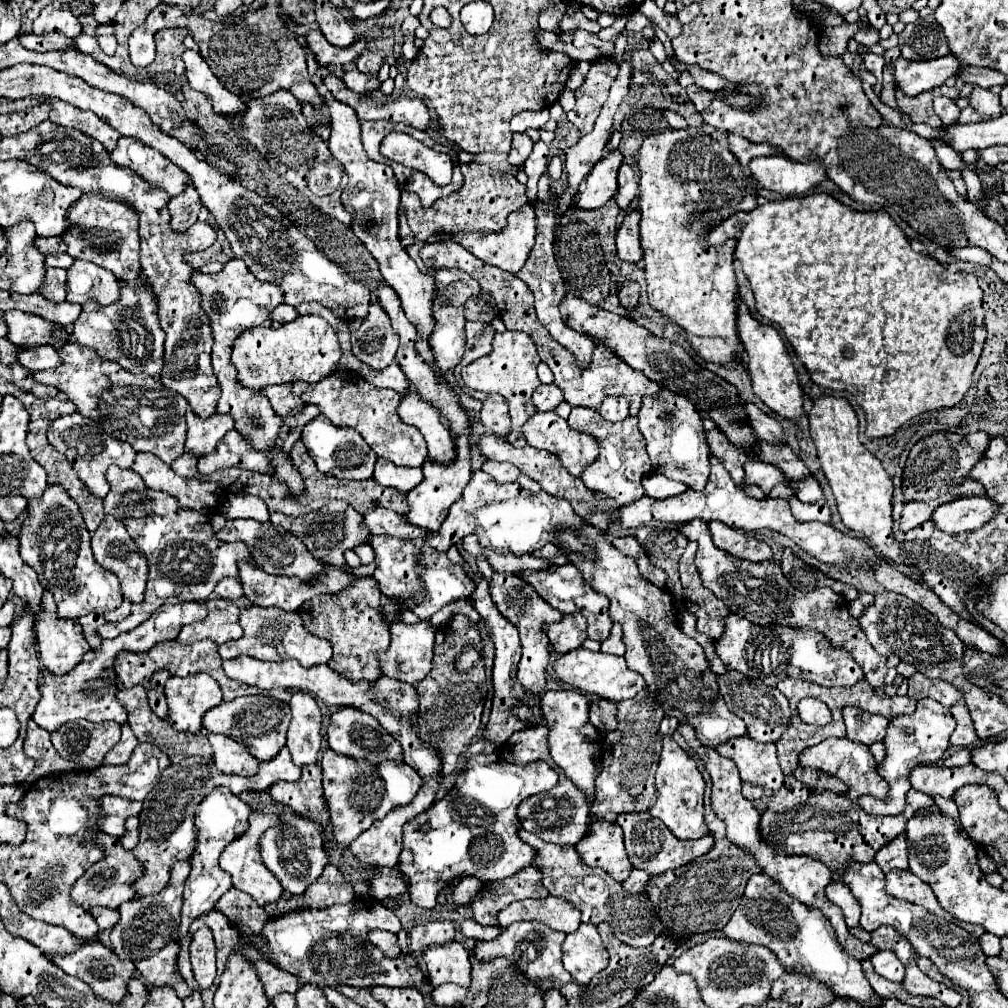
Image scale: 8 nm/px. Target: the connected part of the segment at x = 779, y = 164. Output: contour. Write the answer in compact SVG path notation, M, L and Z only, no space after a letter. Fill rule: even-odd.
M780 155L756 157L748 163L750 175L764 187L782 195L802 195L826 179L822 163L798 163Z

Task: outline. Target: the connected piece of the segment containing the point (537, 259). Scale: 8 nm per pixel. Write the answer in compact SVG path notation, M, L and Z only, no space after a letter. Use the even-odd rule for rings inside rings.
M538 201L532 203L534 211L536 211L536 225L538 225L538 233L536 233L536 243L530 251L530 259L526 261L526 267L522 267L522 271L518 273L518 277L530 287L530 291L536 297L536 315L538 321L548 329L548 333L562 345L566 347L572 355L578 367L588 367L592 363L592 353L594 353L594 341L586 339L586 335L578 335L578 331L570 331L570 327L566 327L562 323L562 315L558 311L558 303L562 299L562 295L566 295L564 289L564 281L562 275L556 267L556 257L554 257L554 227L556 227L556 219L554 215L550 215L550 211L542 211L542 207L538 207Z

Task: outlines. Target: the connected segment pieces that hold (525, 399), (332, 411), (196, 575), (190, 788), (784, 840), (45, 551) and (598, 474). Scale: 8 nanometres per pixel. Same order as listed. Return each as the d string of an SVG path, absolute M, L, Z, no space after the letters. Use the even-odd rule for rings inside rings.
M504 331L494 335L494 351L488 357L478 359L476 363L470 363L462 369L462 381L466 387L474 391L488 391L488 393L500 393L510 403L510 417L512 417L512 431L508 435L508 441L514 447L524 447L526 439L522 435L522 425L526 419L530 419L536 409L532 403L532 393L540 385L540 379L536 375L536 365L540 363L538 353L534 351L534 341L520 331Z
M334 371L318 383L294 383L292 393L304 403L316 405L322 415L326 415L334 425L356 429L378 457L406 467L422 467L424 459L428 457L426 441L422 439L420 431L412 425L406 425L398 417L396 409L400 395L392 389L374 387L350 371Z
M110 465L108 471L106 471L106 479L108 479L108 483L110 483L110 493L104 497L104 511L106 511L106 515L112 515L112 517L116 517L116 519L120 519L120 521L126 523L126 529L128 529L130 537L134 539L136 547L138 547L140 553L148 559L150 575L148 575L148 583L146 583L146 597L144 597L144 601L138 603L138 605L132 605L132 611L130 611L130 615L128 615L126 619L116 621L116 623L104 623L102 627L98 627L98 635L100 635L102 639L114 639L114 637L118 637L118 635L122 635L122 633L126 633L126 631L136 629L140 623L144 623L146 619L150 619L150 615L152 615L168 597L178 597L178 599L182 599L182 601L206 601L206 599L212 595L212 591L214 591L214 587L218 585L218 581L222 581L224 577L234 577L234 579L238 579L238 559L248 559L248 561L252 563L250 553L246 551L246 545L244 545L244 543L224 543L224 541L218 541L218 539L214 537L214 531L212 531L210 523L208 523L208 517L204 517L204 515L200 515L200 513L196 513L196 511L182 511L182 509L178 507L178 501L176 501L174 497L170 497L170 495L166 495L166 493L162 493L162 491L148 489L148 487L142 483L142 477L136 475L136 471L132 471L132 469L120 469L120 467L116 467L116 465Z
M286 747L270 763L260 763L258 775L254 775L254 779L224 775L214 767L212 759L204 759L204 757L188 757L188 759L182 759L180 763L176 763L176 765L166 767L162 771L158 783L150 791L150 795L144 799L144 807L142 807L142 815L140 815L140 843L132 851L146 869L144 875L138 879L138 883L134 883L138 897L160 893L170 881L172 865L176 861L188 861L192 857L192 853L196 849L194 811L196 811L198 803L204 799L204 795L210 793L214 787L224 785L234 795L240 795L248 787L256 787L258 791L260 789L264 791L278 781L296 783L300 777L302 777L302 767L296 767L292 763L292 757L290 757Z
M916 789L908 791L906 809L898 817L874 817L862 811L858 803L852 803L846 797L818 793L818 795L810 795L806 803L792 807L790 811L782 811L782 813L764 811L760 817L760 837L774 847L774 853L808 855L828 865L830 871L842 873L846 871L852 859L858 863L870 863L876 851L884 847L890 839L904 833L906 821L922 809L938 811L932 797Z
M60 483L44 489L40 499L30 499L20 529L20 555L38 573L42 587L52 591L58 603L58 615L78 619L88 613L106 613L122 603L118 579L98 565L90 549L90 531L78 505Z
M574 407L568 417L568 425L574 431L592 435L600 447L598 459L582 471L580 479L586 483L586 487L590 487L592 491L602 491L606 497L618 501L620 505L628 505L628 503L644 497L642 477L646 473L650 473L652 467L650 467L650 459L646 455L646 445L644 445L642 433L638 431L638 417L626 417L624 421L610 423L610 421L602 419L600 413L596 413L596 411L586 411L586 407Z

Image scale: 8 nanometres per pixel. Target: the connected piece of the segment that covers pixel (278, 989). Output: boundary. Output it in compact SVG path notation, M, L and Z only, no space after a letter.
M244 949L244 955L248 959L252 959L258 967L258 973L264 981L264 989L266 989L266 997L272 999L274 995L282 993L282 991L288 991L288 993L296 993L298 991L298 979L294 979L294 975L286 973L286 971L280 971L278 967L270 965L268 961L262 961L260 953L256 953L254 949Z

